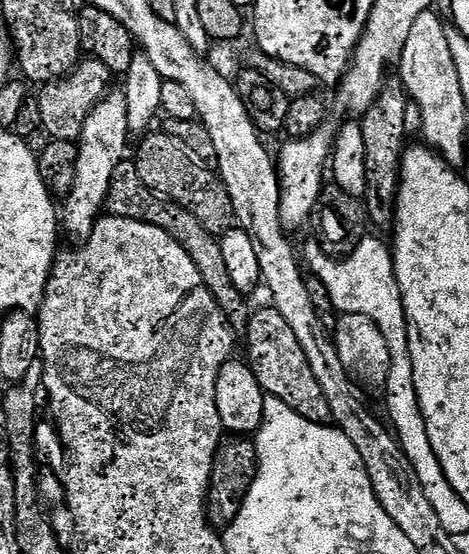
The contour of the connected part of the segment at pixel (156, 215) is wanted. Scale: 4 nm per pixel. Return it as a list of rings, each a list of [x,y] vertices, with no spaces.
[[[125,160],[118,164],[118,168],[114,172],[114,180],[110,180],[106,210],[114,218],[129,218],[162,228],[162,232],[166,232],[166,236],[170,236],[179,246],[186,248],[186,252],[194,260],[198,272],[202,272],[202,280],[206,284],[206,288],[213,294],[216,303],[228,317],[232,329],[237,332],[247,331],[250,306],[244,303],[239,288],[232,283],[232,270],[228,267],[228,258],[224,255],[223,248],[220,247],[221,239],[215,234],[206,232],[206,228],[202,228],[202,224],[198,224],[198,216],[186,212],[186,208],[182,208],[176,202],[171,202],[169,198],[161,198],[153,190],[146,188],[146,184],[142,184],[142,176],[138,176],[135,161]]]

